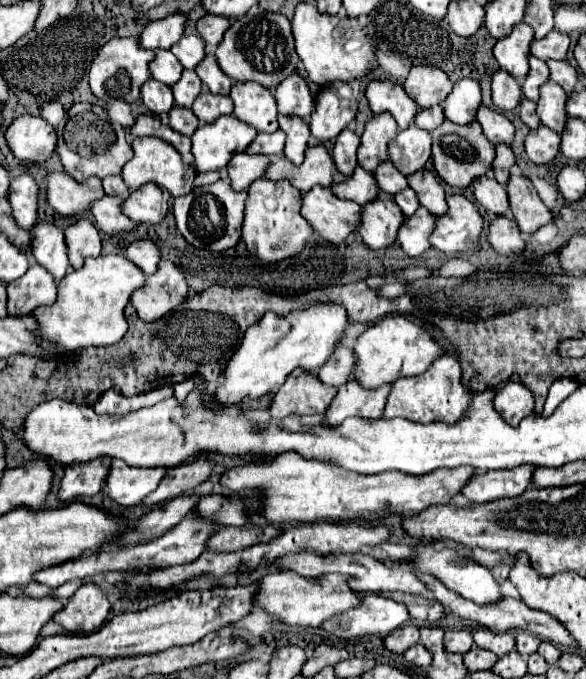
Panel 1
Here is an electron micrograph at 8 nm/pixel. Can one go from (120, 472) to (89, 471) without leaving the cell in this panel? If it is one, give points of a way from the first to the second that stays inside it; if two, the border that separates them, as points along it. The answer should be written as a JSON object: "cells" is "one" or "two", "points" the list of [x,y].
{"cells":"two","points":[[102,492],[103,489],[106,487],[106,480],[108,479],[109,471],[111,468],[111,459]]}

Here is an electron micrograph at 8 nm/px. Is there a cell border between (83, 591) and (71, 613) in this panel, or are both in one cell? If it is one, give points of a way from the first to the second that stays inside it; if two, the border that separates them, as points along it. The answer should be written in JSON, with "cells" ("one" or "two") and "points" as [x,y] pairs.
{"cells":"one","points":[[78,602]]}

